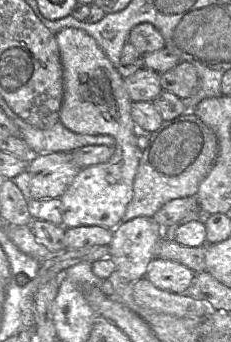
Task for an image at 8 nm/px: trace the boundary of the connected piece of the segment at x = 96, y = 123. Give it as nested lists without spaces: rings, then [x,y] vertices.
[[[64,28],[55,34],[63,69],[63,101],[59,121],[70,131],[84,135],[110,135],[115,141],[114,153],[105,163],[80,169],[71,185],[59,198],[62,203],[63,223],[66,228],[100,226],[115,229],[122,220],[133,197],[133,183],[137,173],[140,153],[137,147],[138,128],[131,115],[132,101],[124,79],[113,66],[95,39],[77,28]]]

